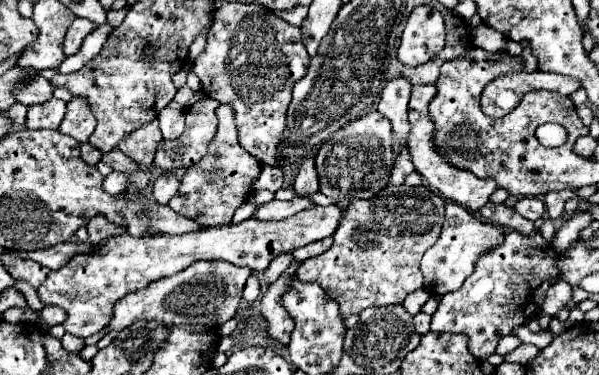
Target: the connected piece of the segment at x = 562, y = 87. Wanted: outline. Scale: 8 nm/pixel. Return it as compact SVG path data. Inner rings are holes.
M550 72L500 74L484 88L482 112L490 118L502 118L520 104L526 92L552 90L568 96L578 88L580 84L574 84L574 80L566 80L566 76L554 76Z

